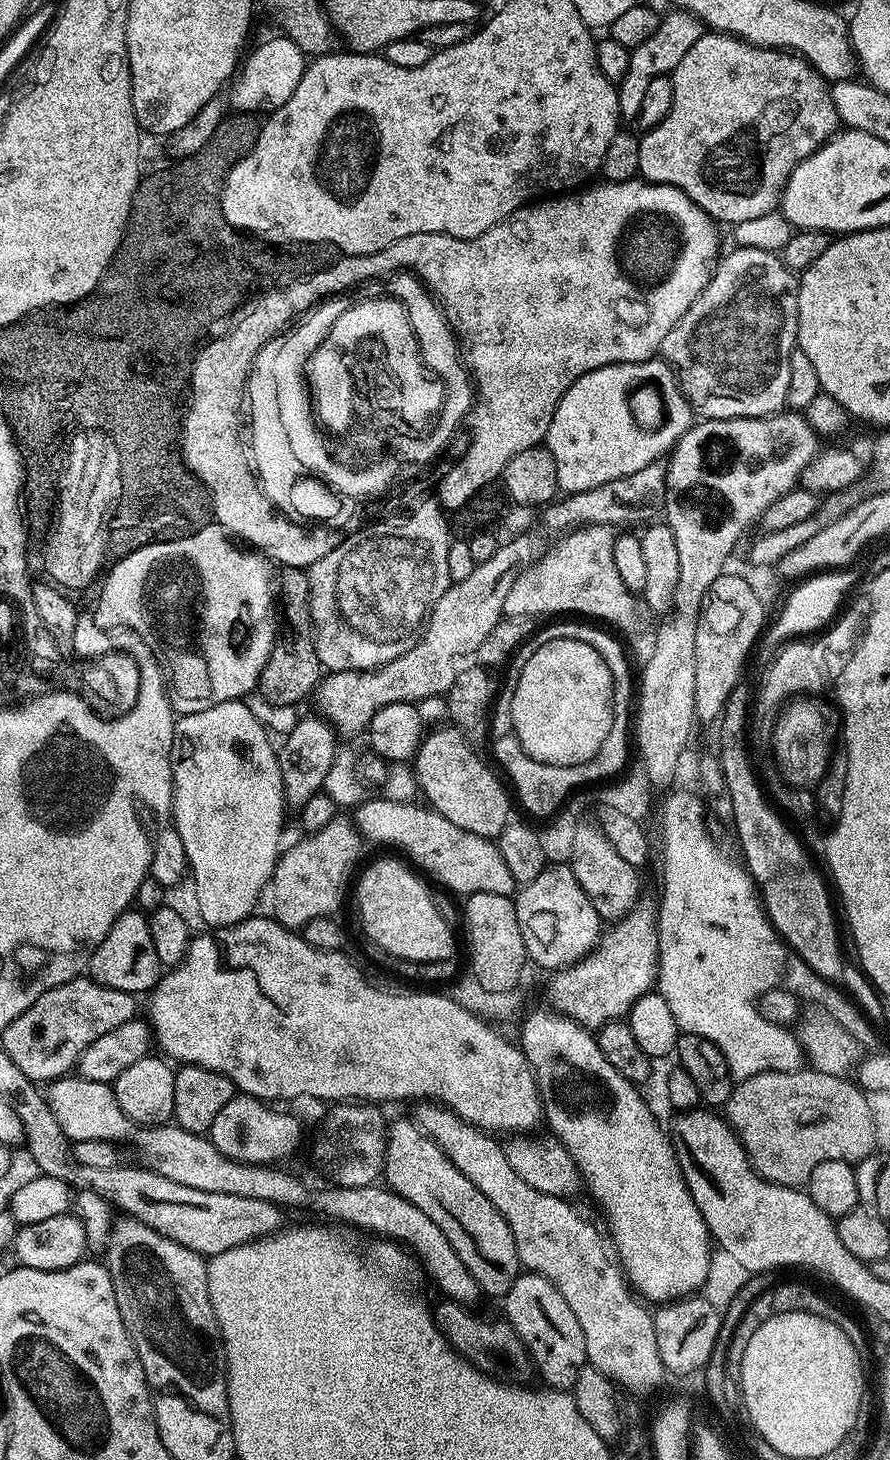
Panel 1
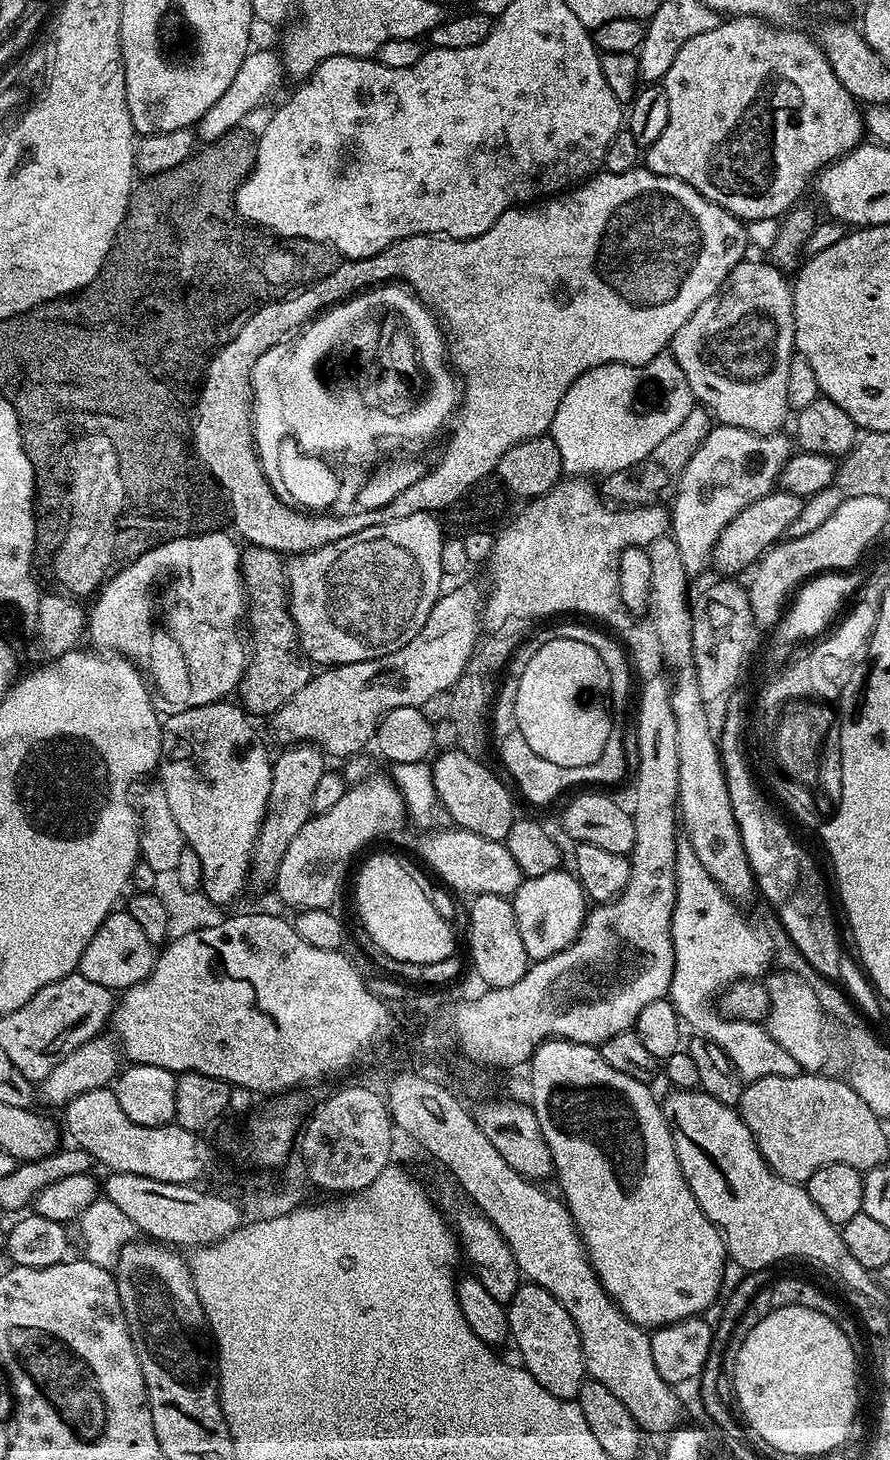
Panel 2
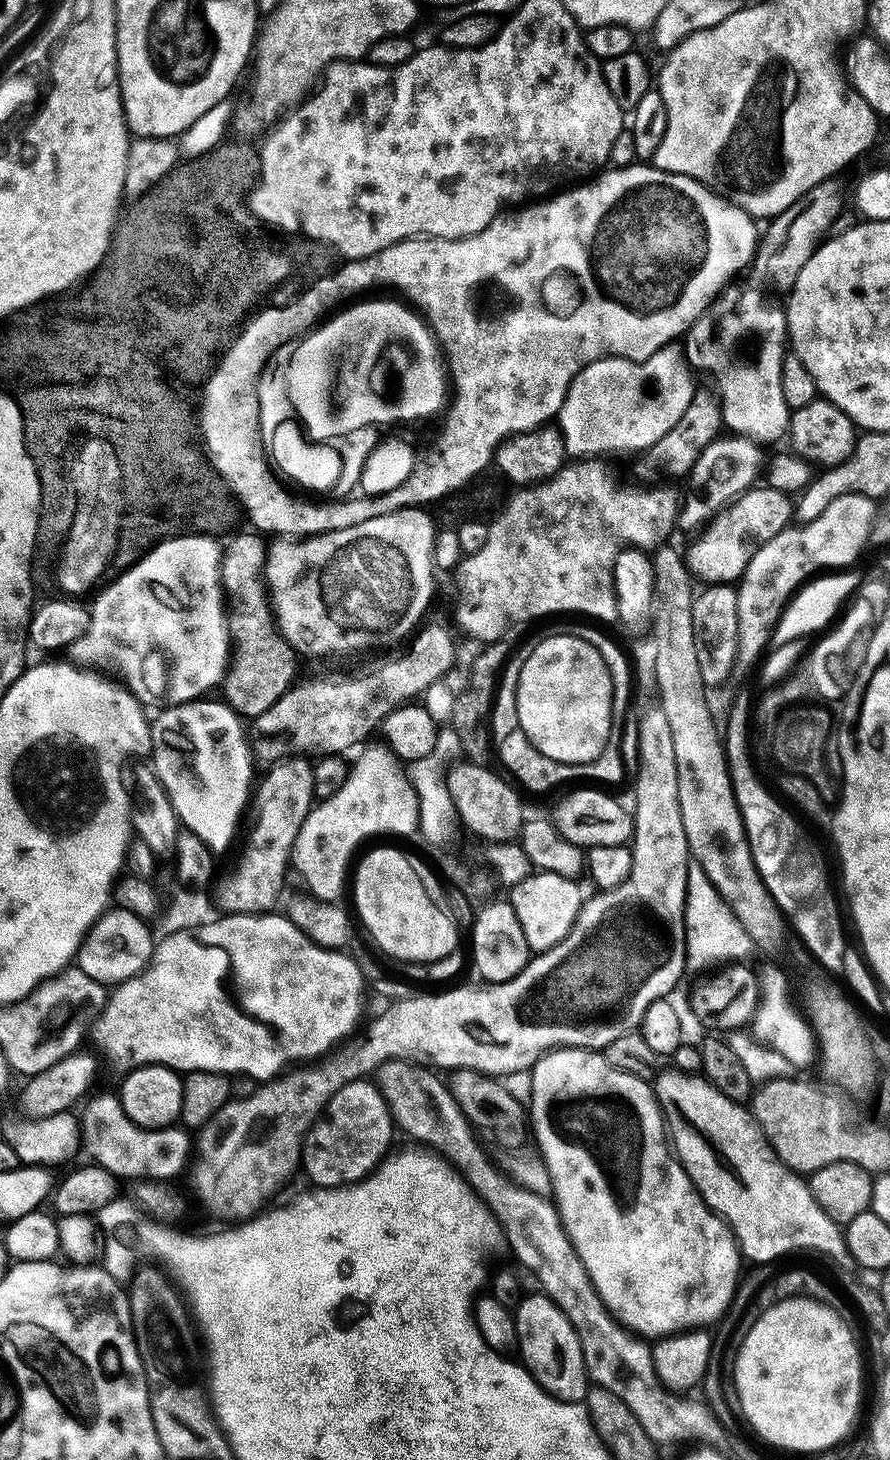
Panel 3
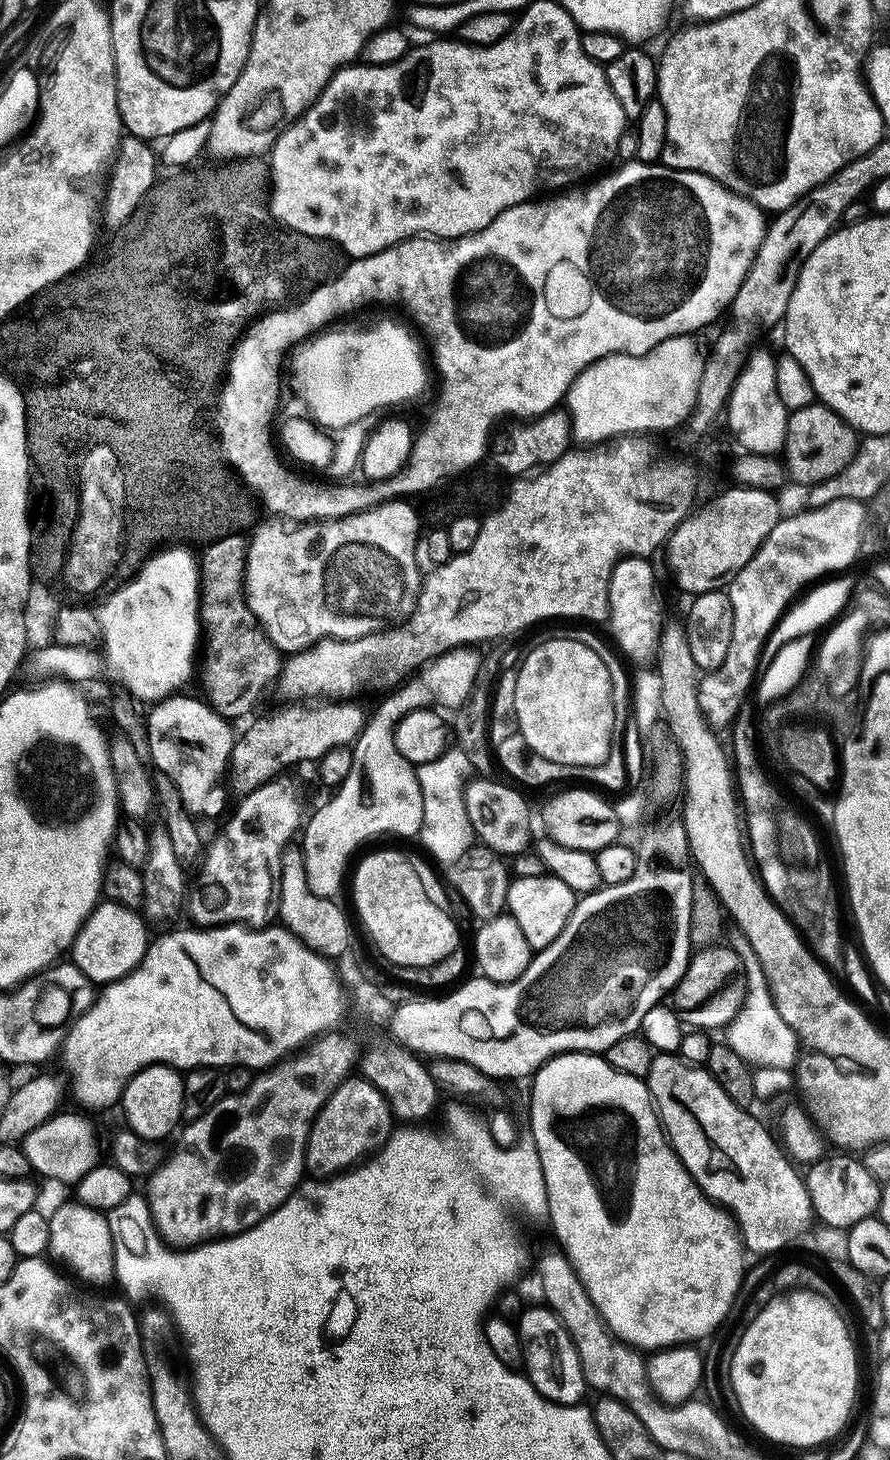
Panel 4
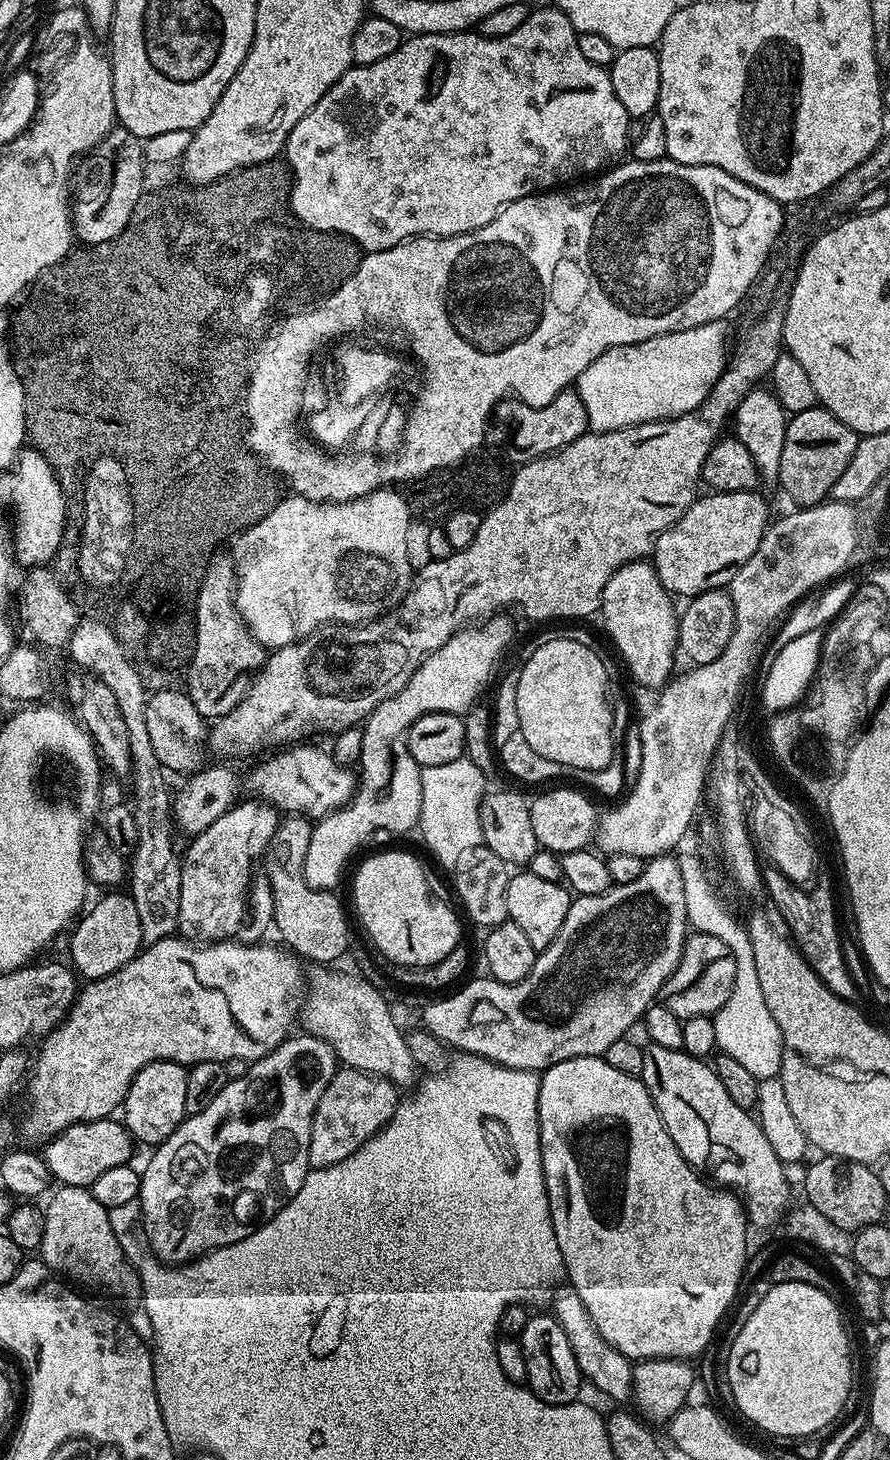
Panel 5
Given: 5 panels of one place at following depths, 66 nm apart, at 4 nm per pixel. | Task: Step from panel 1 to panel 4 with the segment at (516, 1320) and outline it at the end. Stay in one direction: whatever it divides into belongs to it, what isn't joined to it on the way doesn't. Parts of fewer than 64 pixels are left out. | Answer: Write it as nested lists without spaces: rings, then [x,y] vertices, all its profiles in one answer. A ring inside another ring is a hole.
[[[525,1307],[518,1321],[518,1331],[521,1340],[522,1368],[528,1381],[531,1382],[538,1394],[542,1394],[555,1404],[579,1404],[585,1398],[586,1385],[582,1366],[578,1358],[578,1350],[570,1338],[570,1334],[562,1326],[560,1319],[553,1314],[551,1308]]]

